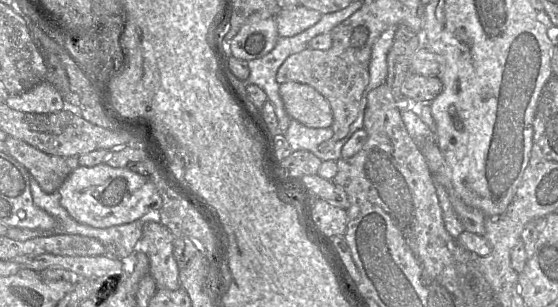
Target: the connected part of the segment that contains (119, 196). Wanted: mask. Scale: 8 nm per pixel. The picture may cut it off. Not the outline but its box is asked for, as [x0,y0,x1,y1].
[58,163,162,228]

